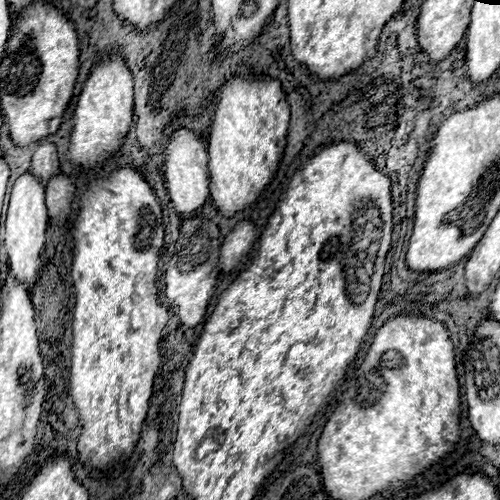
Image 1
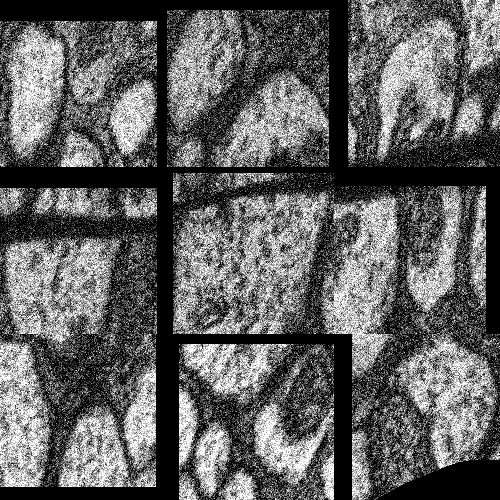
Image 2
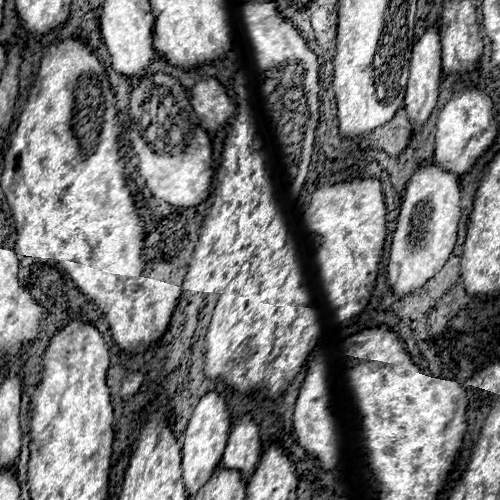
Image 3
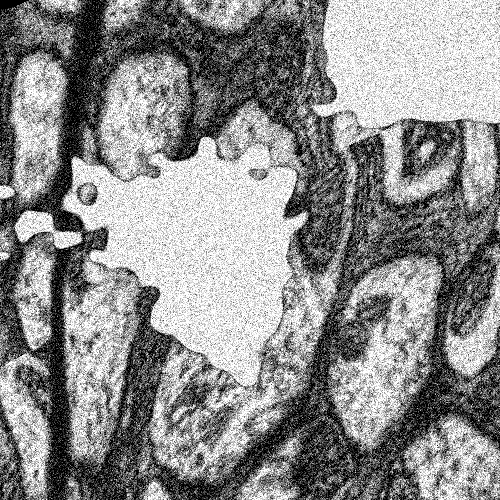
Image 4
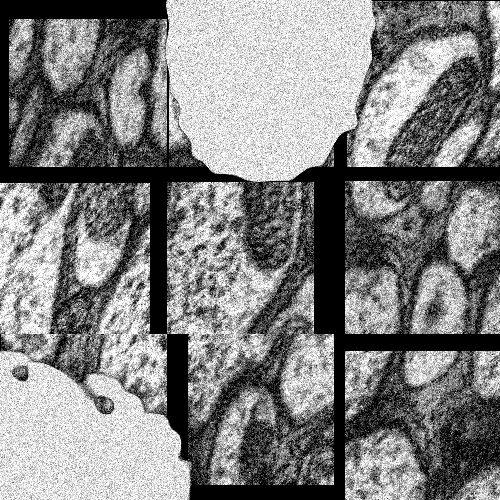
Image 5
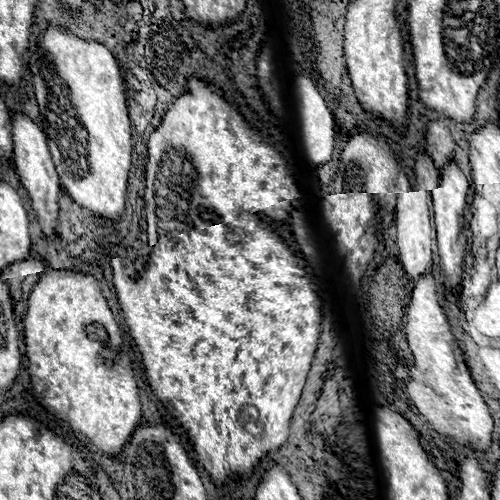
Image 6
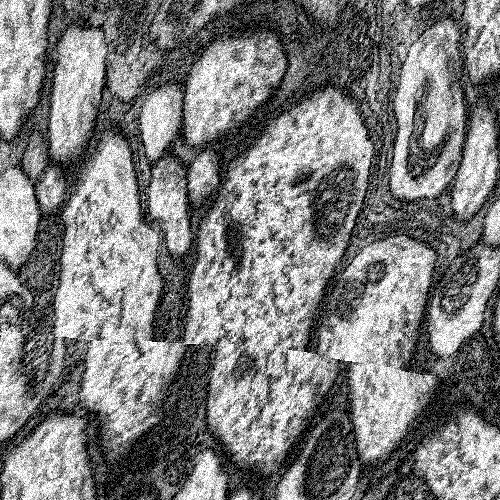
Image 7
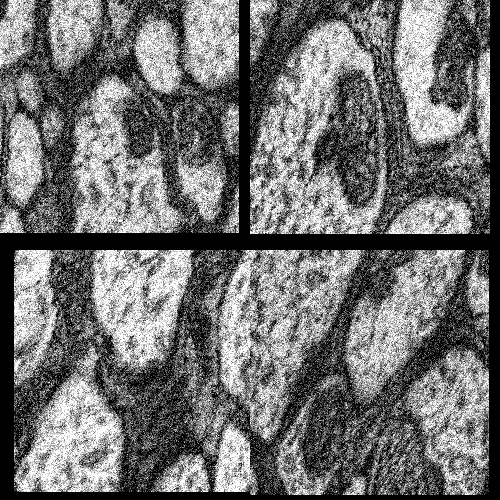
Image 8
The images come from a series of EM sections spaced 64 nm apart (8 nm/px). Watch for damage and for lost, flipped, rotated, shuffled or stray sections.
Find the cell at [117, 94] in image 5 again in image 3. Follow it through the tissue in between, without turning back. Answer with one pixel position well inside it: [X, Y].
[125, 20]

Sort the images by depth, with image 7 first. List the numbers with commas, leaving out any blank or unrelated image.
7, 2, 4, 1, 8, 6, 3, 5

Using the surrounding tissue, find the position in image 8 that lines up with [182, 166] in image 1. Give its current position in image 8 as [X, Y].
[158, 58]

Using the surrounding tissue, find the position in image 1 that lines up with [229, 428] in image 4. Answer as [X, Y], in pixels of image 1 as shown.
[243, 473]

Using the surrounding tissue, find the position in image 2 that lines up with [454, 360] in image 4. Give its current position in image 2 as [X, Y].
[414, 289]

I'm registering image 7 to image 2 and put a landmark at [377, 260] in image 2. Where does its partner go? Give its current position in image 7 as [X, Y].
[399, 300]

